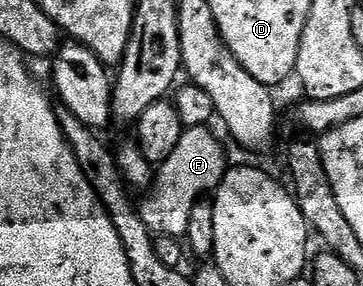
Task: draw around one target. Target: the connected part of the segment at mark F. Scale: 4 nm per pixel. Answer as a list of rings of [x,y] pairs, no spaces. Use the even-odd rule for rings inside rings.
[[[190,126],[180,137],[178,148],[158,166],[158,185],[151,191],[145,202],[139,203],[144,223],[152,229],[153,235],[180,238],[187,235],[192,215],[207,192],[215,191],[224,175],[230,169],[228,158],[220,147],[220,142],[211,134],[208,126]],[[160,182],[160,187],[159,186]],[[157,189],[157,190],[156,190]],[[156,190],[156,191],[155,191]]]

